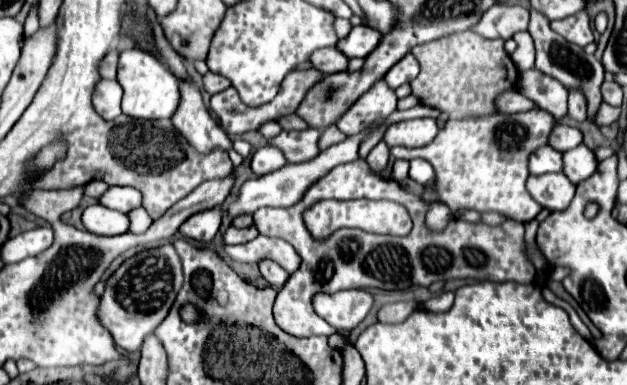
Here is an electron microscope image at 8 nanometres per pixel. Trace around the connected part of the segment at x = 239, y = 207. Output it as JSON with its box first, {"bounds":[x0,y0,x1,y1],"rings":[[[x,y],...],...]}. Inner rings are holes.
{"bounds":[228,128,372,218],"rings":[[[372,128],[356,134],[356,136],[348,136],[344,142],[340,144],[334,144],[330,146],[328,150],[320,152],[314,160],[310,162],[302,162],[302,164],[286,164],[284,168],[276,170],[276,172],[270,172],[266,176],[258,176],[258,178],[252,178],[252,180],[246,180],[240,188],[240,194],[238,198],[230,204],[228,208],[228,214],[232,218],[240,216],[240,214],[254,214],[258,208],[262,206],[280,206],[280,208],[288,208],[292,204],[296,204],[302,194],[308,190],[308,184],[314,184],[314,180],[322,178],[326,172],[330,172],[330,168],[338,166],[338,164],[346,164],[346,162],[354,162],[354,160],[360,160],[358,156],[358,146],[360,146],[360,140],[370,132]]]}

